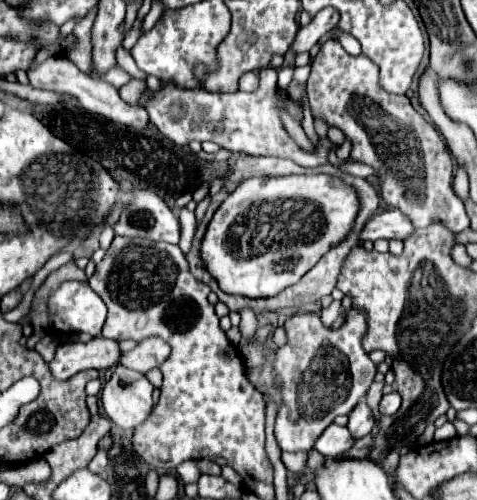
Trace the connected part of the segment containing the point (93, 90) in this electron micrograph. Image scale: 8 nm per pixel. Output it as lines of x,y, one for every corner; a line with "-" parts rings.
47,58
41,64
31,62
31,68
27,70
27,74
29,74
31,86
51,90
51,92
67,92
67,94
79,98
79,106
91,114
103,116
111,122
117,122
117,124
123,124
123,126
129,126
135,130
145,130
149,126
149,116
147,116
147,110
143,106
135,106
135,104
125,102
119,96
119,90
115,86
101,82
101,80
91,80
67,58

